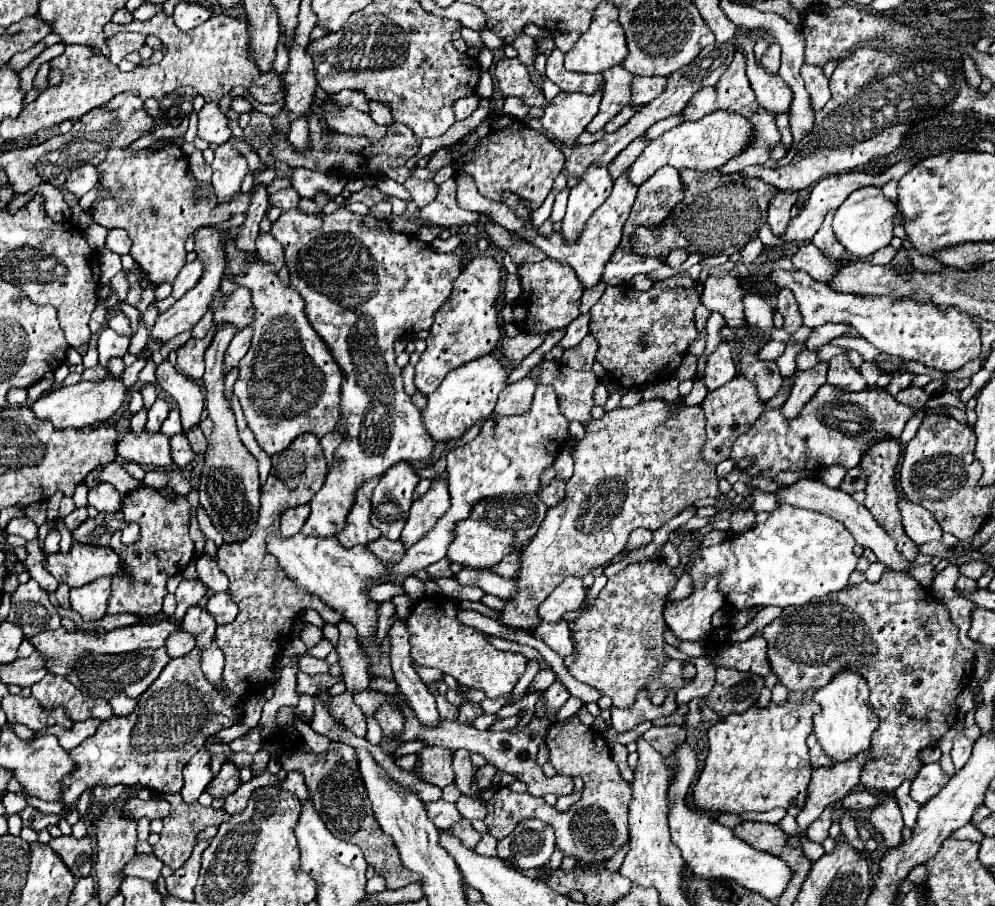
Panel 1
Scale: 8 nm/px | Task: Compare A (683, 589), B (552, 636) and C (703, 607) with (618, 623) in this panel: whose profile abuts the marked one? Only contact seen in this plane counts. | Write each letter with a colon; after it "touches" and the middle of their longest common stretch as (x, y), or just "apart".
A: touches (670, 590)
B: touches (571, 637)
C: touches (663, 617)

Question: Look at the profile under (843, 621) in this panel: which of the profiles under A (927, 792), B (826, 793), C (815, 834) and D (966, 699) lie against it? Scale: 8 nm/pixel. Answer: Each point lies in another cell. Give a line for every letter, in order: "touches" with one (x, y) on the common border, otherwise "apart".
A: touches (917, 773)
B: touches (862, 768)
C: apart
D: touches (956, 698)

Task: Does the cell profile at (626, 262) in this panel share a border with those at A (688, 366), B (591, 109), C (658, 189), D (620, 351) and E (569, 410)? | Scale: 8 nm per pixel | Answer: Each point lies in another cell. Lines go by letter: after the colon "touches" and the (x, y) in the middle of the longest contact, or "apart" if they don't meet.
A: apart
B: apart
C: touches (623, 249)
D: touches (617, 285)
E: apart

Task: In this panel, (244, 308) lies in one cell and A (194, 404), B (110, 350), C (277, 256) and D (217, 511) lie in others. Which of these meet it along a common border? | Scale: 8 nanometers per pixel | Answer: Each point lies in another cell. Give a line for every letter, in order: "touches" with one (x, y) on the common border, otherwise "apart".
A: apart
B: apart
C: apart
D: touches (228, 322)

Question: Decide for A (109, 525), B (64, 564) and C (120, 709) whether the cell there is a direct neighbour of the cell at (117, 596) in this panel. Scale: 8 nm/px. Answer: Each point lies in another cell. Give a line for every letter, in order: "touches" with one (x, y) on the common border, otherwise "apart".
A: touches (111, 537)
B: touches (120, 559)
C: apart

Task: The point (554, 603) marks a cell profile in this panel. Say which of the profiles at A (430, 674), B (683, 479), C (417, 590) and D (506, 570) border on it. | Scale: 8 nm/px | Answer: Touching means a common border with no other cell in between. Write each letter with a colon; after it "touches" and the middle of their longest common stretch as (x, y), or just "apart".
A: apart
B: touches (551, 592)
C: apart
D: apart

